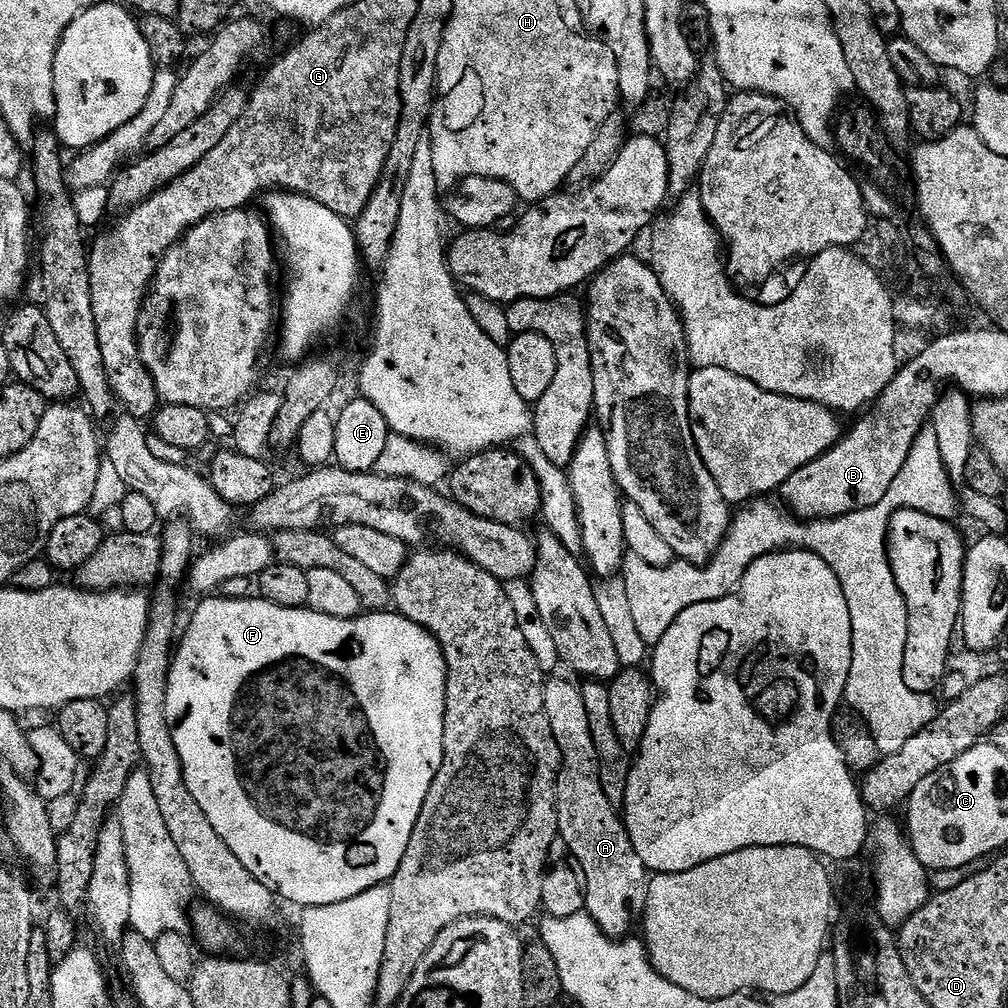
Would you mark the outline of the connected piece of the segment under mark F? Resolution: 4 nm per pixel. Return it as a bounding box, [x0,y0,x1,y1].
[166,598,448,909]

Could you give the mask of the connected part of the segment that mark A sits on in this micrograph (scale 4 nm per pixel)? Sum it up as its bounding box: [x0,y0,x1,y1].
[544,679,650,938]

